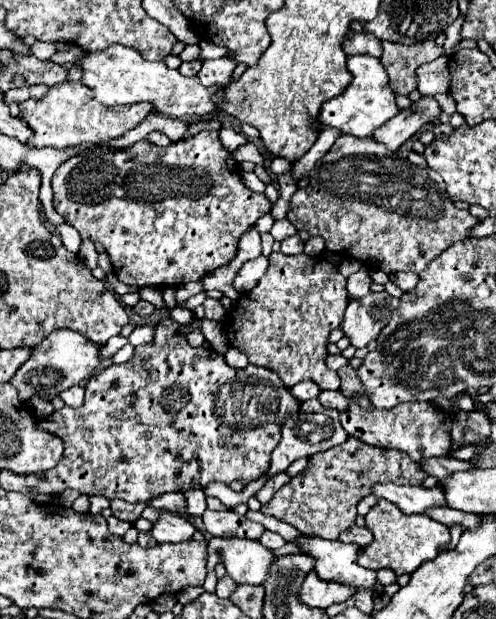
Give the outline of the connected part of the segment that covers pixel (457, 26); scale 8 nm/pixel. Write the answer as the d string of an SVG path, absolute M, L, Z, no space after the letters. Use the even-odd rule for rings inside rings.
M459 16L453 24L451 24L451 28L445 32L447 34L447 40L445 40L445 50L451 50L459 40L461 40L461 26L463 26L463 16Z

